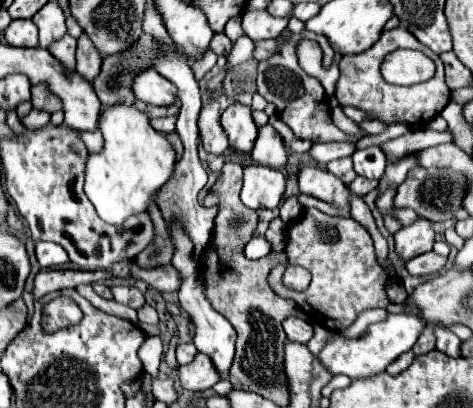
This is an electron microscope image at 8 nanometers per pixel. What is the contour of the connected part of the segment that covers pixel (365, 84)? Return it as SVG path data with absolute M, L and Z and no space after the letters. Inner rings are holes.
M399 26L399 28L383 32L381 38L377 40L377 44L373 44L373 48L369 48L369 52L361 52L355 56L343 56L339 62L339 68L341 68L341 76L339 76L337 92L335 92L339 104L355 106L355 108L361 108L363 112L371 112L375 118L383 120L385 124L403 122L403 124L421 126L421 124L427 124L431 118L435 118L449 104L449 88L445 84L445 72L443 72L443 62L441 62L439 54L429 52L429 48L425 48L425 44L417 42L407 26ZM397 48L411 48L411 50L419 50L419 52L427 54L437 66L435 76L427 82L413 84L413 86L395 86L395 84L385 82L381 76L381 62L385 60L387 54L395 52Z

